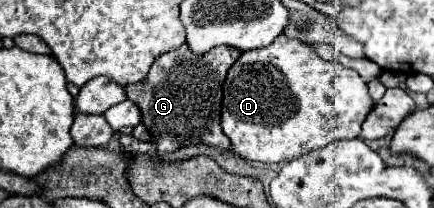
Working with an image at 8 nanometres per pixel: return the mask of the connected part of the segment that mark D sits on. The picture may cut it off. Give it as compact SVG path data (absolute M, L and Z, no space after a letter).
M279 35L271 45L263 49L243 51L237 63L229 69L223 83L221 129L231 139L231 151L235 155L247 161L281 163L327 147L333 141L359 137L361 125L367 119L371 107L373 99L367 91L367 83L355 69L347 69L341 63L325 61L315 55L309 45Z

